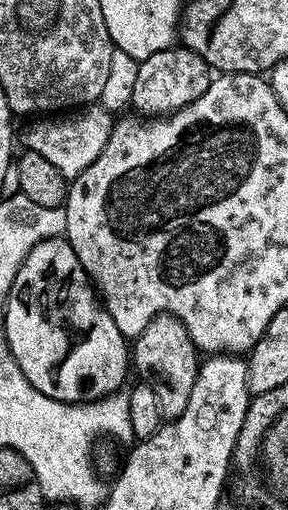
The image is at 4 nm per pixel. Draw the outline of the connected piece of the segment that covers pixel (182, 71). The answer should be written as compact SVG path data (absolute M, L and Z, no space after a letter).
M180 44L168 46L163 52L155 52L155 56L147 56L142 62L138 62L132 109L137 109L134 111L138 115L148 116L150 119L171 115L199 100L199 96L207 92L210 81L211 68L207 60L203 60L203 56Z

